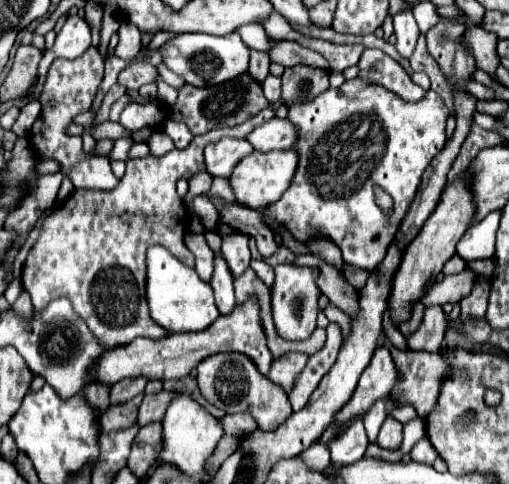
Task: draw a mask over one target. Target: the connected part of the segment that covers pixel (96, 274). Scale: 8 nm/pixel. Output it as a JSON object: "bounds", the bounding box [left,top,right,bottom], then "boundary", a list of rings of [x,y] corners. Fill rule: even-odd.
{"bounds":[21,103,273,349],"boundary":[[[271,103],[265,111],[237,127],[219,127],[193,137],[191,145],[183,151],[173,149],[163,157],[147,155],[127,161],[125,177],[113,191],[75,189],[59,209],[45,217],[39,241],[25,261],[21,279],[25,291],[31,295],[33,307],[41,311],[51,299],[67,297],[93,335],[109,349],[127,345],[137,337],[165,337],[167,331],[149,317],[145,299],[145,251],[151,245],[163,245],[187,267],[195,267],[195,259],[183,243],[189,211],[185,211],[175,183],[181,177],[191,177],[205,169],[205,145],[221,137],[241,139],[273,117]]]}

